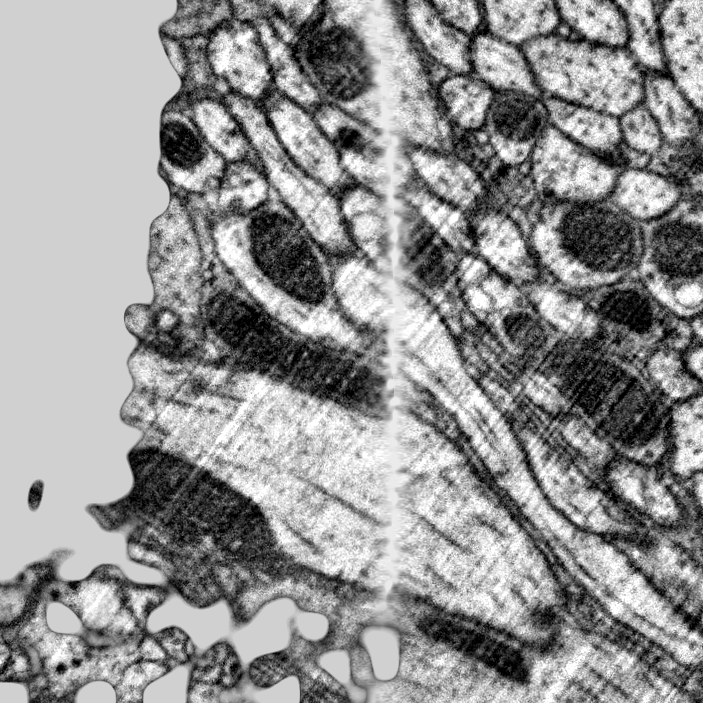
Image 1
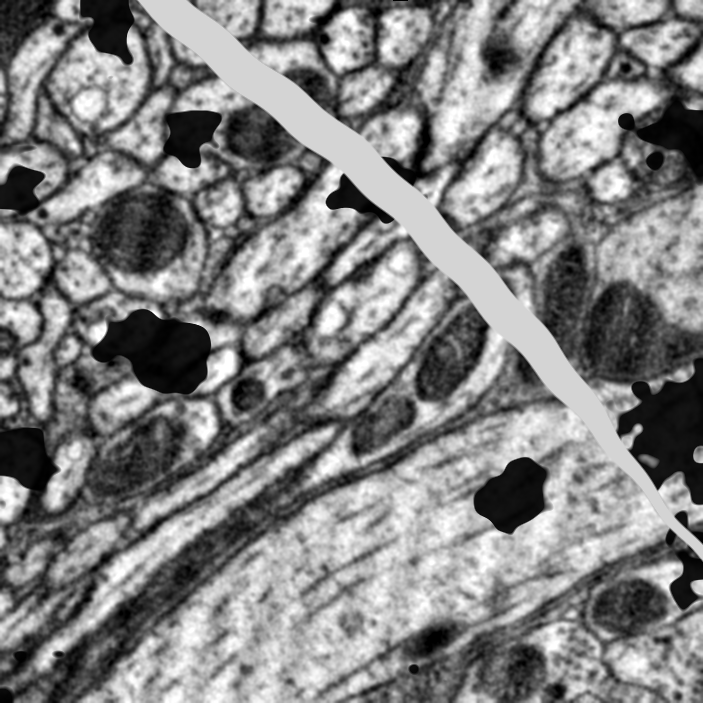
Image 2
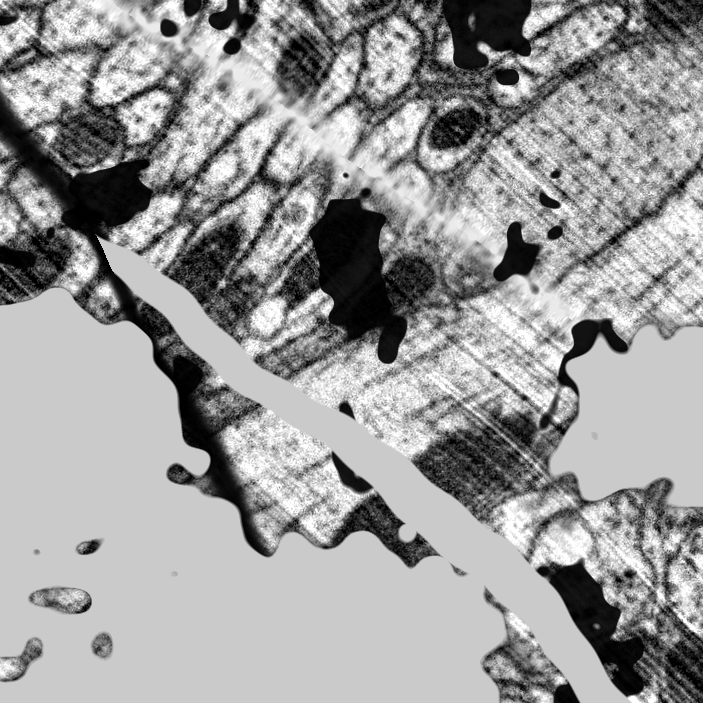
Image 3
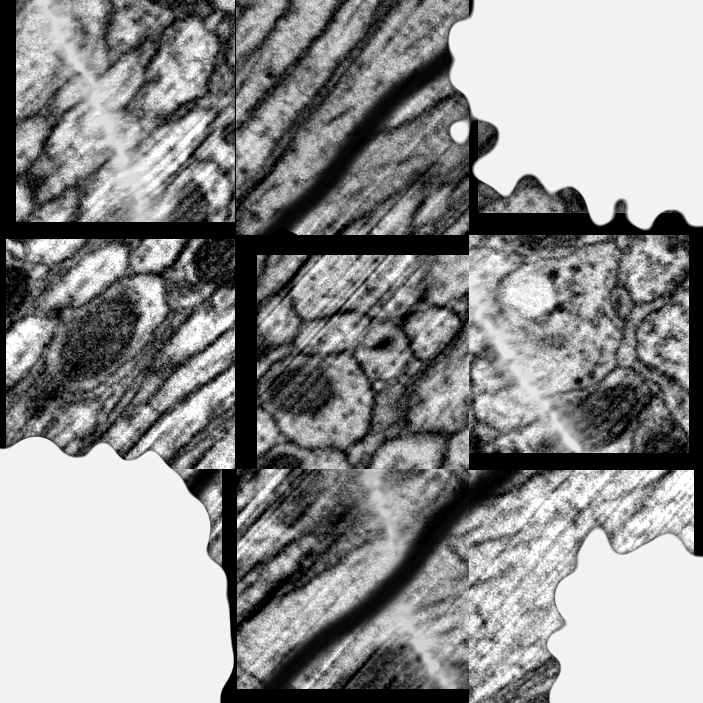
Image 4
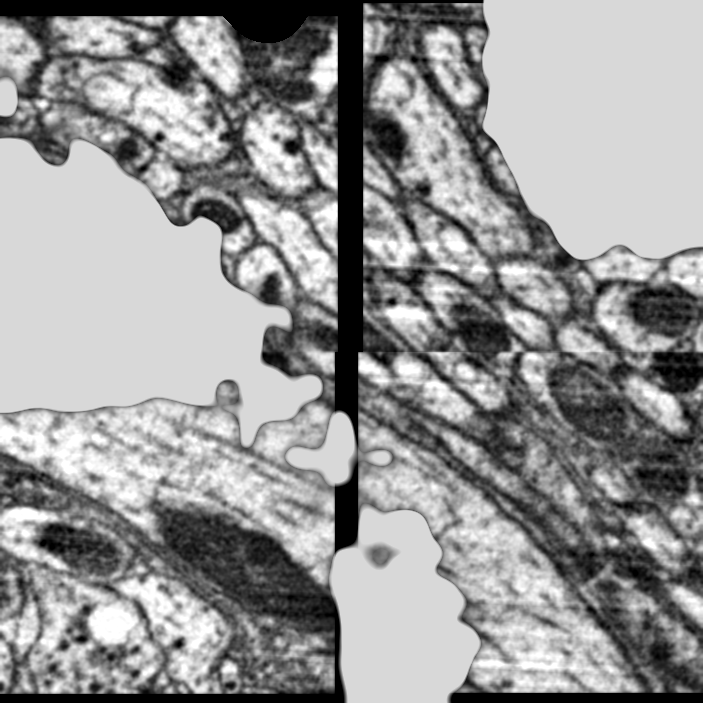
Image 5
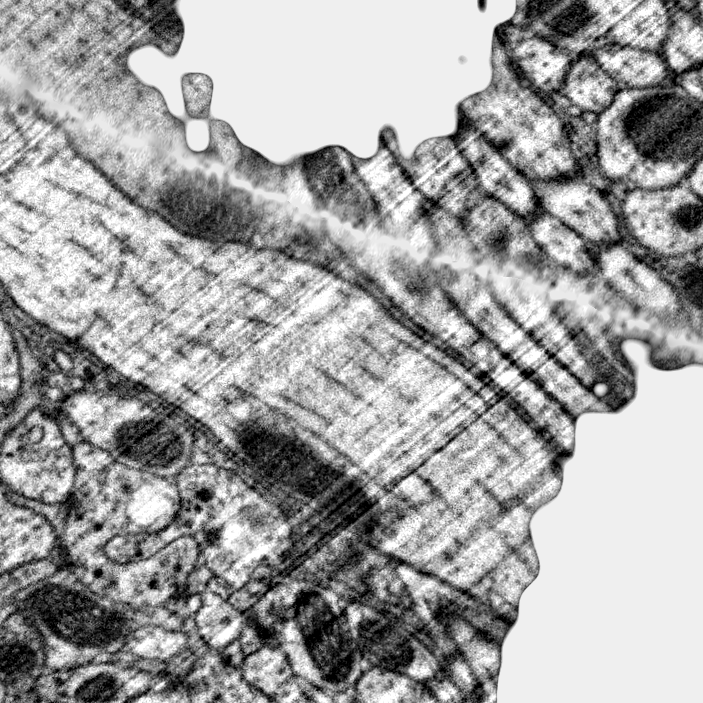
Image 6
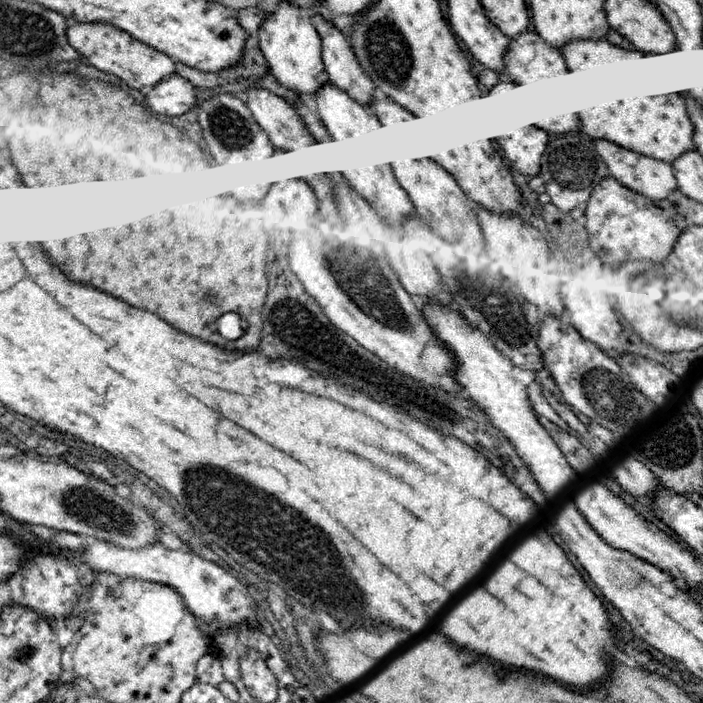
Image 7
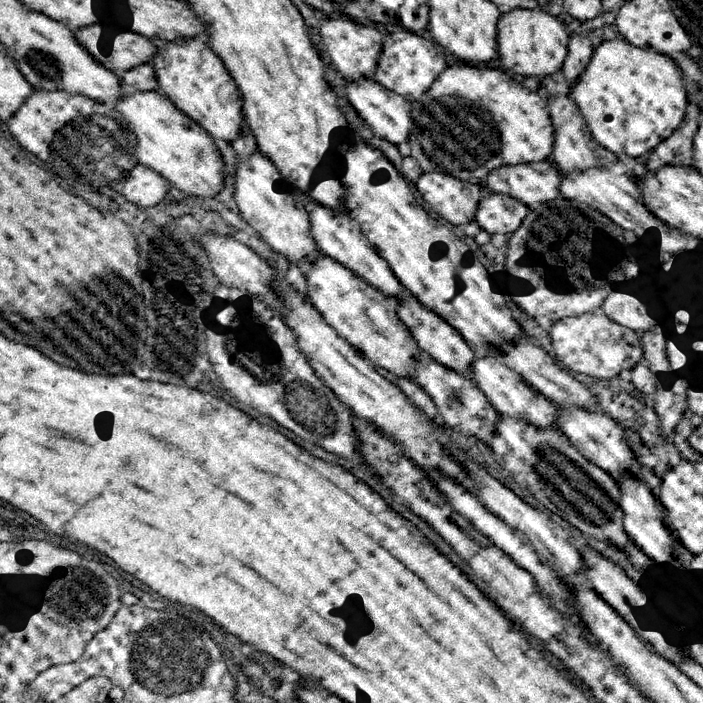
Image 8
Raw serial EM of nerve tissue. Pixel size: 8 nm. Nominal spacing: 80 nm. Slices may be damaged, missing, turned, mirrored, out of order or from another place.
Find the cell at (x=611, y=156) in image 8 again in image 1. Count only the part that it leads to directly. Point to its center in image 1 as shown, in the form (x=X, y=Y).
(x=640, y=132)

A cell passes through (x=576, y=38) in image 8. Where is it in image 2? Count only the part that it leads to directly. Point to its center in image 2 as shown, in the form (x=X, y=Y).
(x=159, y=55)

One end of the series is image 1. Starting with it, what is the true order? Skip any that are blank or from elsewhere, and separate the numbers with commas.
1, 7, 3, 5, 4, 6, 2, 8

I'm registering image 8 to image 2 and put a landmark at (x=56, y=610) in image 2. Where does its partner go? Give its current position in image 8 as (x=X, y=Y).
(x=628, y=636)

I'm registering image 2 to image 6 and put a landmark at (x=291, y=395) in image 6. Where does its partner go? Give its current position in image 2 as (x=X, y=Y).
(x=490, y=549)

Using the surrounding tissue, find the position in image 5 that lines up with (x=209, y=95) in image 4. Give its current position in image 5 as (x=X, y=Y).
(x=257, y=187)

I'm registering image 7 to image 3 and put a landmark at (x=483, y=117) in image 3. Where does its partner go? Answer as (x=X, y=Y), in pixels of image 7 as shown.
(x=209, y=123)

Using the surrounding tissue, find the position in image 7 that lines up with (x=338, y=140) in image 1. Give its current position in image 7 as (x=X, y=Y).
(x=381, y=121)

